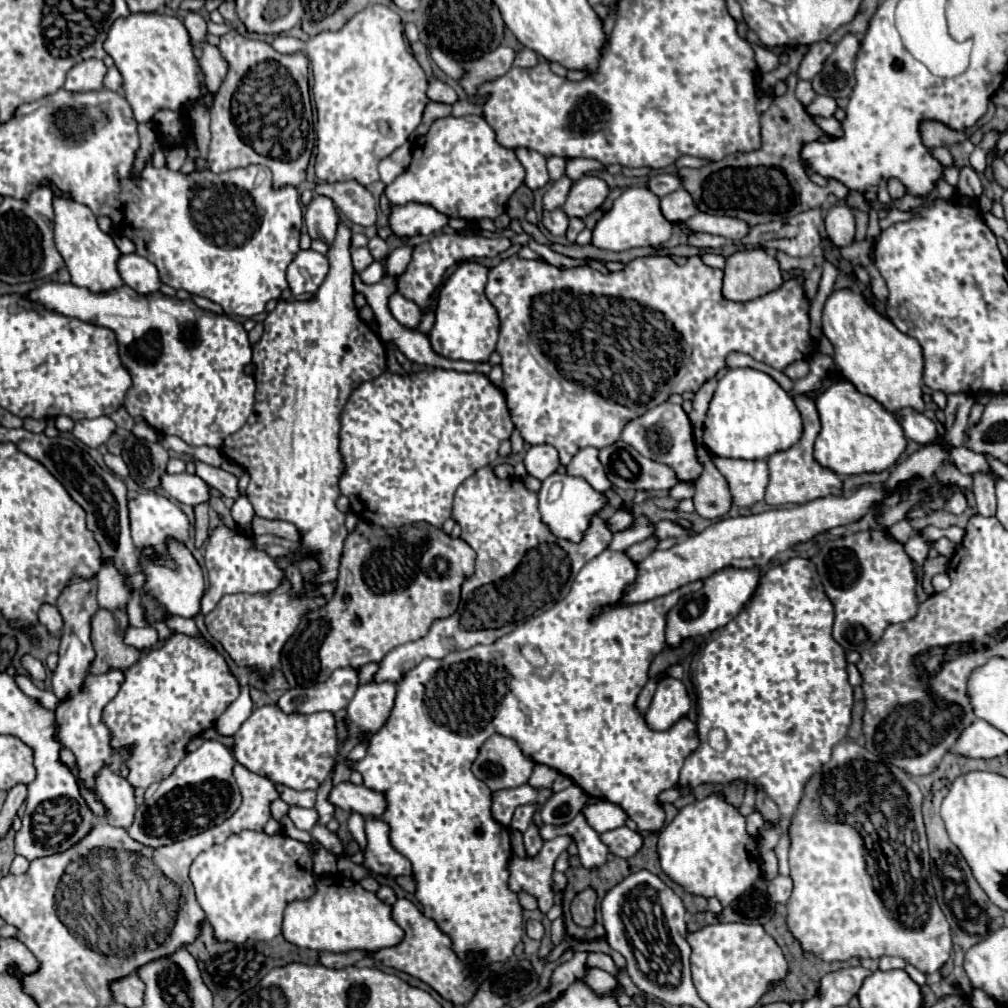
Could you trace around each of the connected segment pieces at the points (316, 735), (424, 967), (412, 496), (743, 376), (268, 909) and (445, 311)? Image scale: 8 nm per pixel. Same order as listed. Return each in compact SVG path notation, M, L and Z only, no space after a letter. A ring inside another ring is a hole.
M264 705L260 709L254 709L254 713L242 723L238 733L234 735L234 741L236 741L234 757L238 763L242 763L252 773L268 777L272 783L282 783L296 791L318 789L332 773L336 757L338 757L336 719L330 711L318 711L318 713L304 715L304 713L284 713L276 705Z
M398 899L392 905L392 915L394 921L404 929L404 939L398 947L390 947L390 949L382 949L378 953L374 953L376 959L380 959L386 967L394 967L398 971L404 971L424 983L428 983L434 991L438 991L444 999L450 999L454 1005L464 1005L470 1001L474 987L478 983L470 981L468 973L468 963L460 961L458 955L454 955L454 951L450 949L450 939L436 927L436 923L428 917L424 917L420 913L420 909L408 901L408 899Z
M424 369L424 371L408 373L408 375L384 371L380 377L366 381L358 389L354 389L354 393L350 395L346 407L340 415L340 453L342 453L342 463L344 463L344 471L340 475L340 493L350 499L352 513L358 515L362 521L370 521L380 527L402 527L402 525L412 525L416 521L426 521L434 527L442 527L442 523L450 517L456 487L464 479L468 479L478 467L490 465L498 457L498 447L504 439L510 437L512 429L514 429L514 423L510 421L506 397L498 387L494 387L490 383L490 379L486 375L458 373L458 371L446 371L446 369Z
M742 367L728 369L726 375L718 381L710 409L704 421L704 445L718 457L730 459L768 459L778 451L790 449L802 437L802 417L792 401L792 397L766 373Z
M240 831L228 837L220 845L212 845L208 851L200 853L190 865L190 881L194 885L196 901L202 907L206 921L214 929L216 941L244 943L248 939L270 941L282 931L282 913L292 901L306 901L316 891L318 875L314 873L314 851L286 833L266 835L264 831Z
M462 263L442 285L436 307L436 323L430 331L430 343L438 355L448 359L462 359L484 363L496 349L500 323L496 309L484 295L488 269L478 263Z

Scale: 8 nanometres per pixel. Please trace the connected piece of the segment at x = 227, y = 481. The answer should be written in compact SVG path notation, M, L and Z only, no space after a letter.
M194 461L194 463L196 463L196 475L198 475L206 485L218 489L218 491L220 491L222 495L226 495L226 497L232 497L232 499L240 497L238 487L236 487L238 479L236 479L234 475L230 475L230 473L218 469L218 467L206 465L206 463L202 463L202 461Z

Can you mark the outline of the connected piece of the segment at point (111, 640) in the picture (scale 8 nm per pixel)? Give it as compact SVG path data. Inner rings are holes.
M98 609L96 615L92 617L92 645L96 649L96 659L90 665L90 673L102 673L108 671L110 667L114 669L128 669L130 665L134 665L140 657L140 651L134 647L128 647L122 639L124 639L124 631L128 627L128 617L122 609Z

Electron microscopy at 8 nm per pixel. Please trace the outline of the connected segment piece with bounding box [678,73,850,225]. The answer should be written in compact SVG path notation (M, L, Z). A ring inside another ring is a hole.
M792 73L786 79L788 91L782 97L776 97L768 111L762 113L762 147L752 153L736 153L728 155L718 163L708 163L700 169L680 169L678 175L682 179L682 187L690 191L696 207L704 213L712 215L734 215L740 211L760 215L760 221L746 221L750 225L768 223L776 219L792 217L794 213L802 213L814 207L822 207L828 193L834 193L838 199L844 199L850 189L844 187L836 179L828 179L826 187L814 185L802 169L800 151L804 143L818 141L824 131L812 121L802 103L794 97L794 89L798 83L798 75ZM746 167L768 167L768 169L746 169Z

